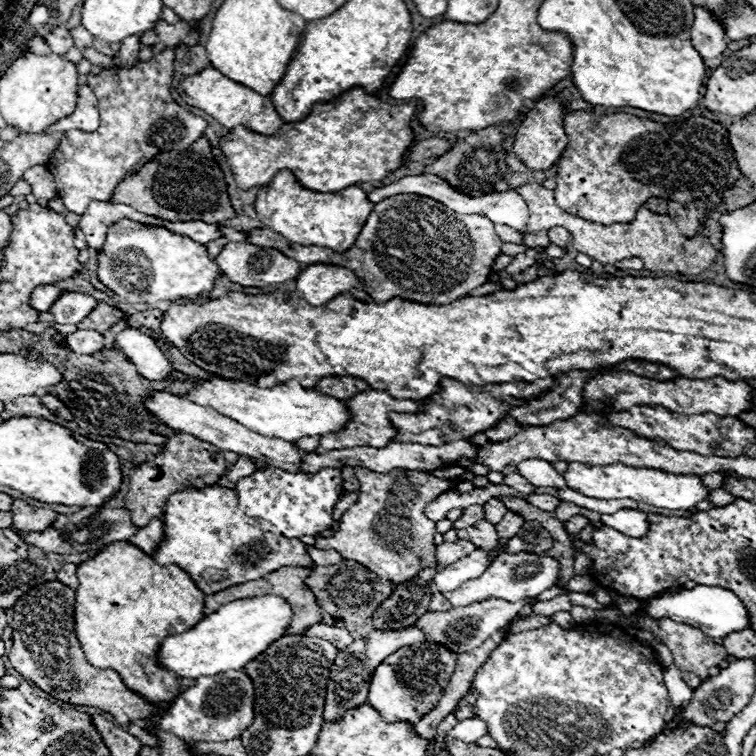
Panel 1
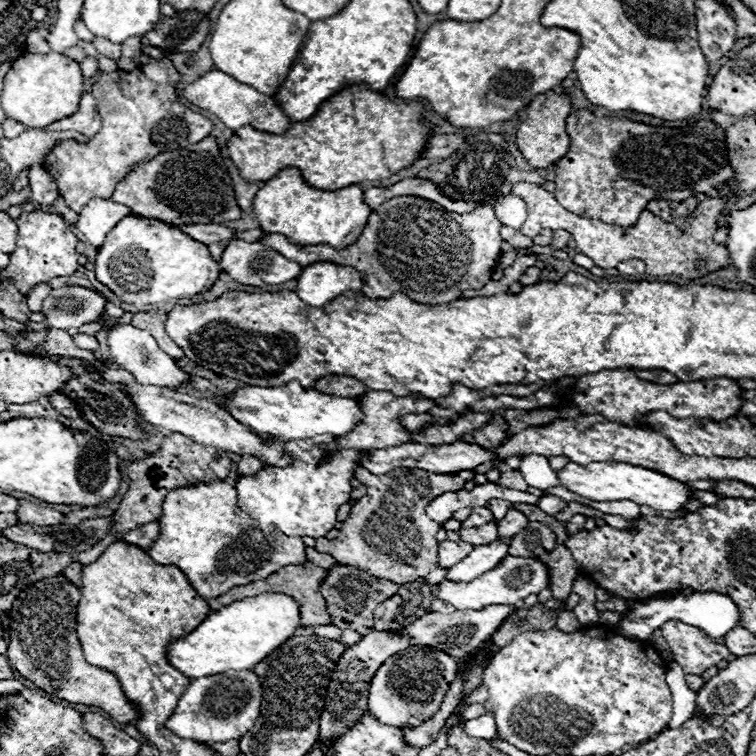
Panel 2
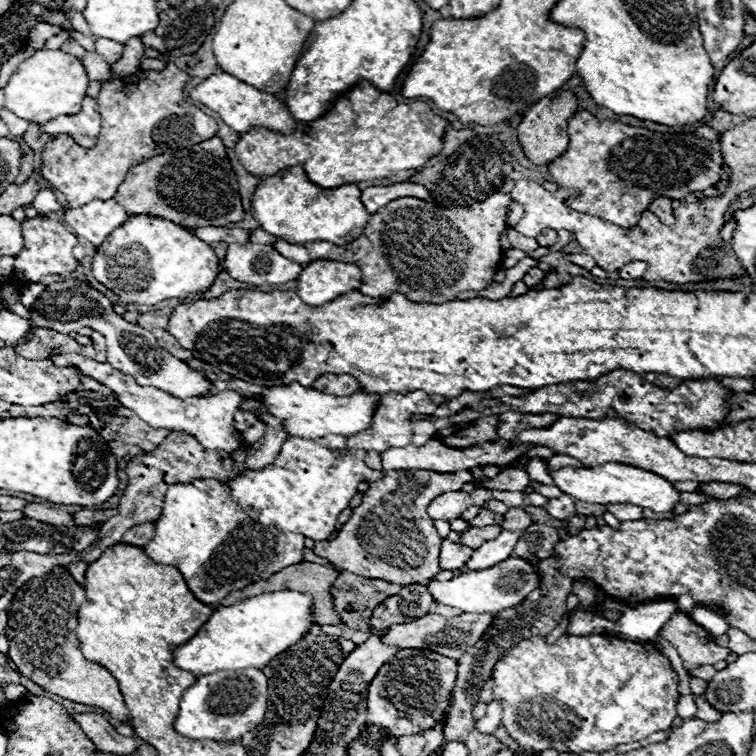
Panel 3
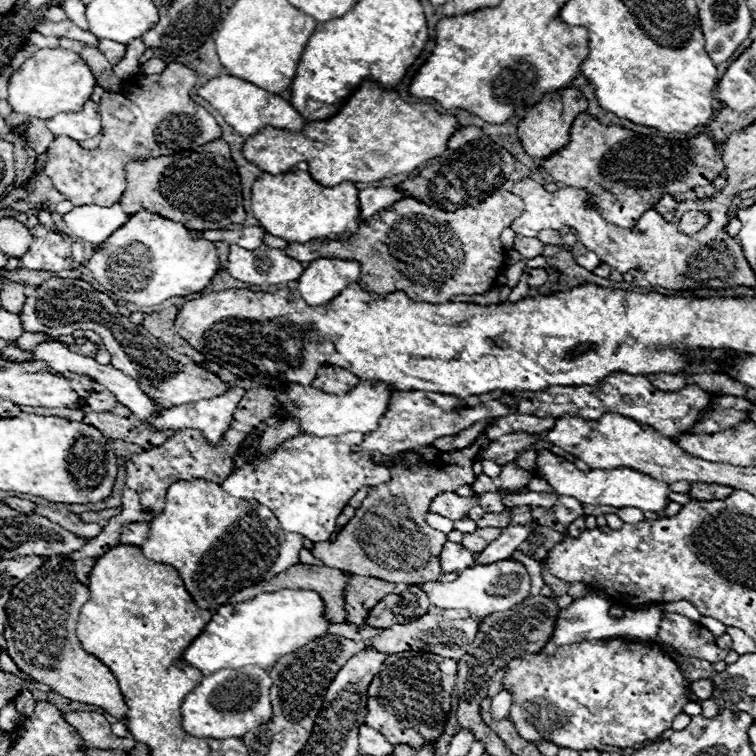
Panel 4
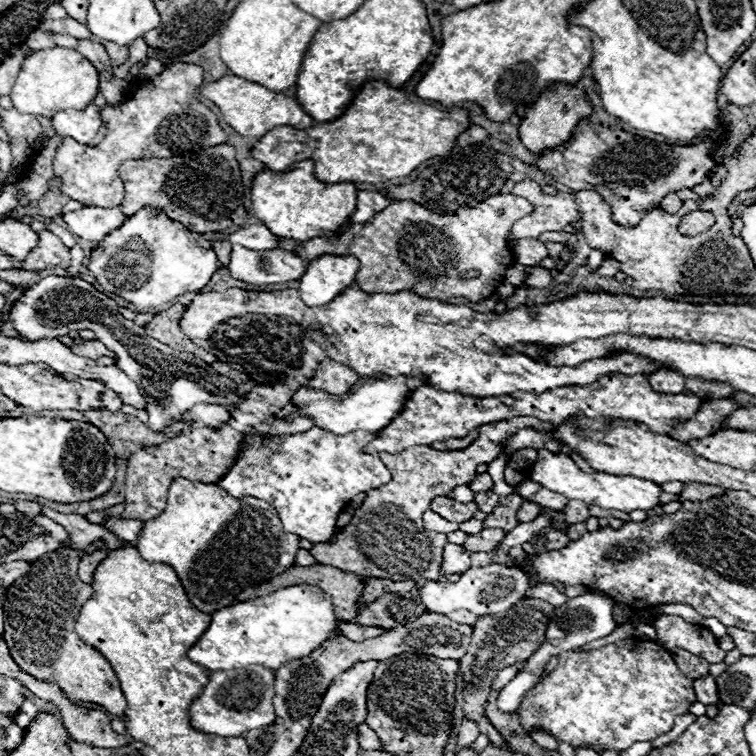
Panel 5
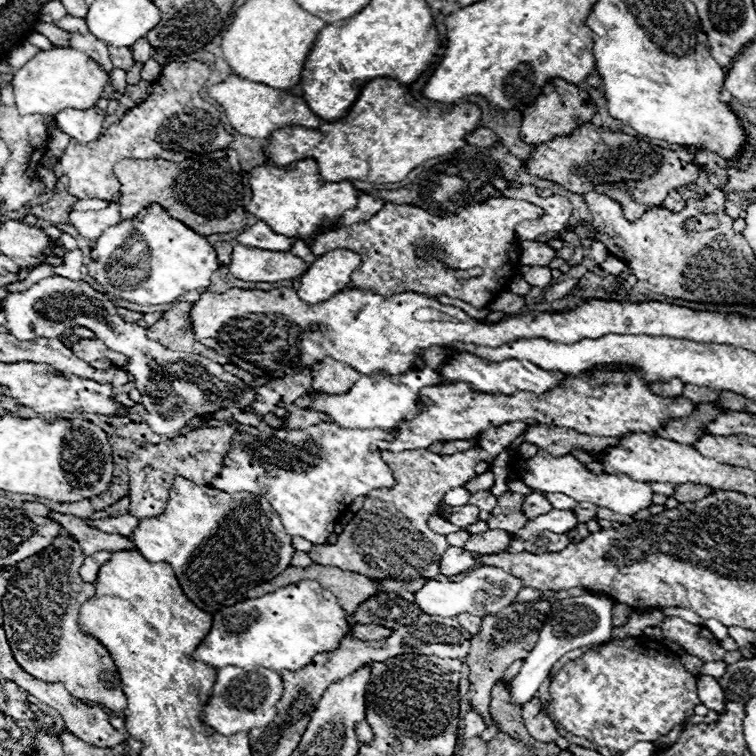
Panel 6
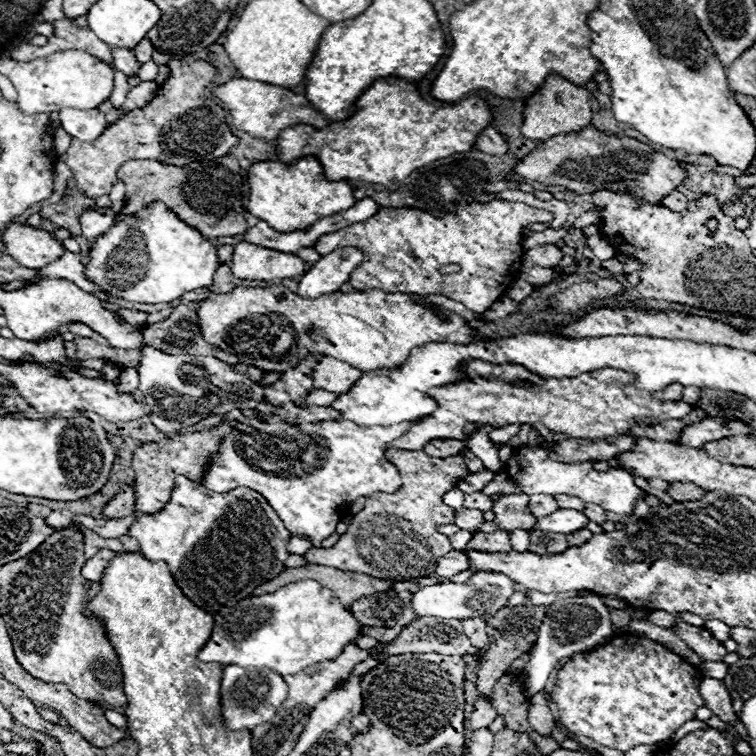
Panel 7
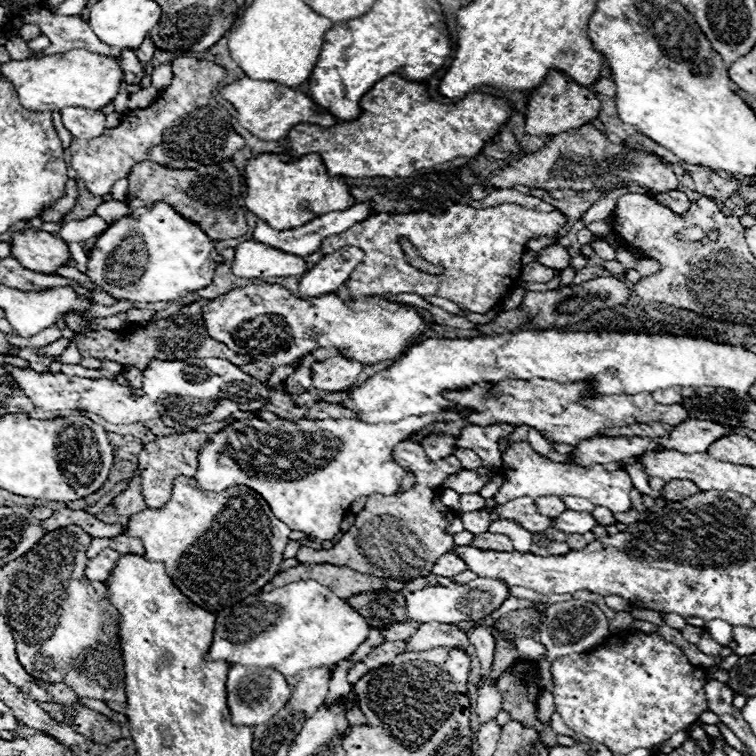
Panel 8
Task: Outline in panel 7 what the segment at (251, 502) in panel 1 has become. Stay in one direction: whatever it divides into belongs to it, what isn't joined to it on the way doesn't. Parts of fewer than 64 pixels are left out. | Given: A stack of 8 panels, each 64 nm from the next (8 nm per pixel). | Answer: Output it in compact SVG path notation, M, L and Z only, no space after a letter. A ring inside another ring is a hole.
M344 420L304 426L278 422L272 432L260 432L248 424L234 422L202 484L214 492L230 492L238 486L256 490L276 510L290 534L308 536L314 544L320 544L336 532L336 524L352 500L400 488L400 474L384 458L382 444L400 438L408 426L410 422L372 428ZM302 462L308 466L302 466Z

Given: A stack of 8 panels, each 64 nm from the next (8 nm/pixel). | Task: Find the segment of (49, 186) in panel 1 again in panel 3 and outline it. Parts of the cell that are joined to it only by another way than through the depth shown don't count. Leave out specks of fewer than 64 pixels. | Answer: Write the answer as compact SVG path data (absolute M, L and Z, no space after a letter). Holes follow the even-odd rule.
M40 190L40 192L36 194L32 206L34 206L34 208L38 210L38 214L42 214L42 216L44 216L46 212L59 211L63 209L63 207L56 202L56 196L54 196L52 190Z

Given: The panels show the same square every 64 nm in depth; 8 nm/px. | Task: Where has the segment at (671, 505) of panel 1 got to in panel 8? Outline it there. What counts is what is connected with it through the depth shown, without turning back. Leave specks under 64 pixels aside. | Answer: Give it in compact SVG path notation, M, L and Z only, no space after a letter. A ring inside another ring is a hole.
M512 442L508 450L502 454L500 474L504 476L504 484L493 497L495 505L504 504L518 496L580 496L590 500L596 506L604 506L612 512L628 512L630 510L630 492L634 488L630 476L624 470L608 472L602 466L570 466L558 464L550 458L536 454L528 442Z

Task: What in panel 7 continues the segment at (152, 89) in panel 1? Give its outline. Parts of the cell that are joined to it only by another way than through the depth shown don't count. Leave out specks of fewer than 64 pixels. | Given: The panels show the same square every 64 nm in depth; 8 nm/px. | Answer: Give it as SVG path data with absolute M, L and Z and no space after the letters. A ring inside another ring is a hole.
M170 60L166 82L158 86L156 96L144 108L124 114L92 142L72 140L66 152L66 166L76 180L74 188L88 198L108 196L118 180L116 170L126 160L160 160L178 166L182 150L208 158L228 154L238 144L238 138L226 126L226 112L204 98L204 90L214 76L216 68L204 60Z

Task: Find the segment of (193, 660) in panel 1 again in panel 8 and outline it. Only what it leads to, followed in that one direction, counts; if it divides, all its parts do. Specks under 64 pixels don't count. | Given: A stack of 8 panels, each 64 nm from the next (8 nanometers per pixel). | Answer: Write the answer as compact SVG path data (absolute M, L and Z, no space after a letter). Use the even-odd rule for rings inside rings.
M300 580L268 594L254 594L216 614L214 640L206 660L224 660L254 668L274 668L284 676L300 670L330 666L350 656L368 636L368 622L330 588L314 580Z

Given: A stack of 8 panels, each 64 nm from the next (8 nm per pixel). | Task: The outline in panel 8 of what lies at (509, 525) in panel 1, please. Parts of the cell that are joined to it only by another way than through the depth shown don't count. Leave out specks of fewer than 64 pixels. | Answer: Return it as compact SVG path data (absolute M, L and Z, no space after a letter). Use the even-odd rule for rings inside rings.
M540 496L534 500L538 514L544 514L548 518L554 518L556 514L562 514L566 510L564 502L560 498L552 498L552 496Z

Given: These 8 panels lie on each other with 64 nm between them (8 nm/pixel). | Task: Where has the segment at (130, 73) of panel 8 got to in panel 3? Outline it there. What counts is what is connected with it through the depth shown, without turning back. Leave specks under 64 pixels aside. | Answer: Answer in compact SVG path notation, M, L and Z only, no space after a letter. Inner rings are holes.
M98 38L96 40L96 52L110 64L118 62L122 58L122 52L124 52L124 46L120 46L118 42L110 42L108 38Z

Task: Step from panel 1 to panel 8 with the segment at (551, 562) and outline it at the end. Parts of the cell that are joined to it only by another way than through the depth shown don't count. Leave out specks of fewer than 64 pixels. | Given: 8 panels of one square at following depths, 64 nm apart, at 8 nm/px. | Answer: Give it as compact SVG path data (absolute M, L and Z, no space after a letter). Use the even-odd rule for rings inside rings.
M476 578L468 584L450 584L450 586L426 586L418 592L406 592L408 602L408 620L418 622L462 622L462 620L482 620L502 606L508 598L508 584L494 578Z

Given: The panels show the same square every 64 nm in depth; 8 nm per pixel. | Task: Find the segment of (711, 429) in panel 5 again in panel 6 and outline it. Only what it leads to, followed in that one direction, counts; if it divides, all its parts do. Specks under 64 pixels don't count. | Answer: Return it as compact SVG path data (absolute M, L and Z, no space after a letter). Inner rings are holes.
M716 402L700 404L696 412L682 420L671 420L664 426L664 430L656 432L656 436L664 436L668 440L680 442L680 444L696 444L704 434L706 426L716 420L716 416L722 414L720 406Z

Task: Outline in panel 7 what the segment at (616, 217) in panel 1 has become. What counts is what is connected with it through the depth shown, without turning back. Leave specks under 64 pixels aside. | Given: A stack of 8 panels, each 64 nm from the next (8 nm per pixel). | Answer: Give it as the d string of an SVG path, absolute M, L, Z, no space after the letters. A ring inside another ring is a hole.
M586 126L580 132L558 134L536 146L526 154L514 168L518 176L542 182L564 186L576 194L588 194L596 190L610 190L616 194L634 194L646 204L660 204L660 200L676 190L686 180L686 168L682 160L668 158L662 152L656 152L652 146L638 142L628 136L604 134L594 126Z

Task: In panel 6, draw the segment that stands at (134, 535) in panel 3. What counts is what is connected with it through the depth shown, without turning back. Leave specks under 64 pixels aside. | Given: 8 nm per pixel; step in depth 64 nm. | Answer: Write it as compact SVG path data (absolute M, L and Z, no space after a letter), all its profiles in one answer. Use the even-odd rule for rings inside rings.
M124 514L124 516L118 516L118 518L106 518L106 520L86 520L86 522L94 528L102 530L102 532L120 534L120 536L126 536L126 538L132 538L134 528L138 526L138 520L130 514Z

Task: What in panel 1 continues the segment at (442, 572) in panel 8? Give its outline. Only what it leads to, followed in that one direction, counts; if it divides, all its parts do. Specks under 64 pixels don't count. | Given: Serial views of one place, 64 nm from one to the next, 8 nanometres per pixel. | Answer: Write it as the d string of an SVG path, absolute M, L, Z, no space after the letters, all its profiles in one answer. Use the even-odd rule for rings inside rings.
M468 540L444 542L436 548L436 562L438 564L450 564L450 562L456 562L458 558L462 558L462 556L468 556L474 550L476 550L476 546L472 546L472 542L468 542Z

